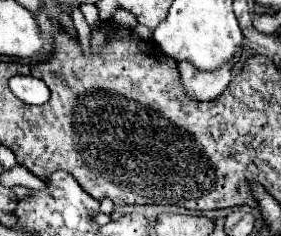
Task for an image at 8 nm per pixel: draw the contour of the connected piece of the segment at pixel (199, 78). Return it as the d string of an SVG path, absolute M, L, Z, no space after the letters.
M240 53L234 55L220 69L208 71L208 73L194 69L194 65L190 65L190 61L178 63L180 77L186 87L188 97L194 97L196 101L210 101L210 99L218 97L228 87L230 79L232 79L232 67L238 63L238 59L240 59Z

